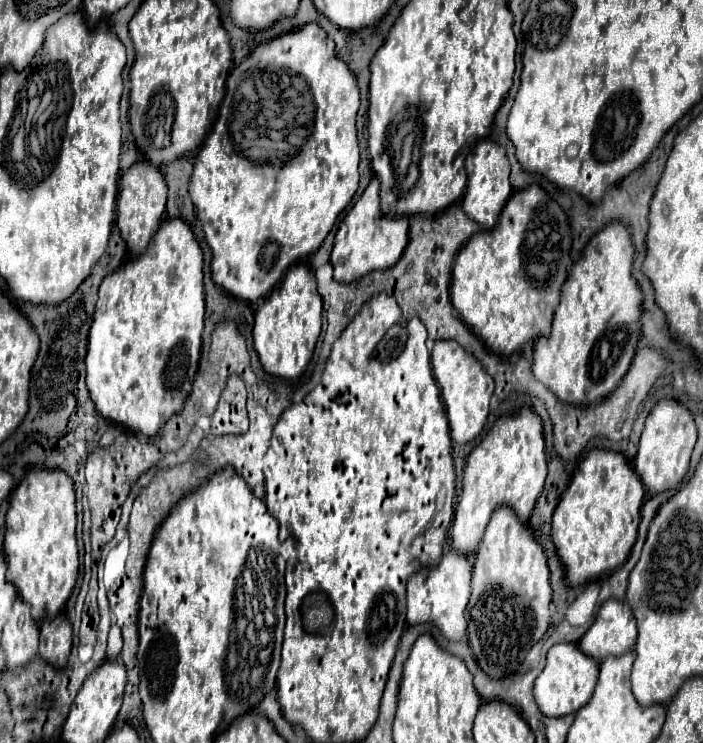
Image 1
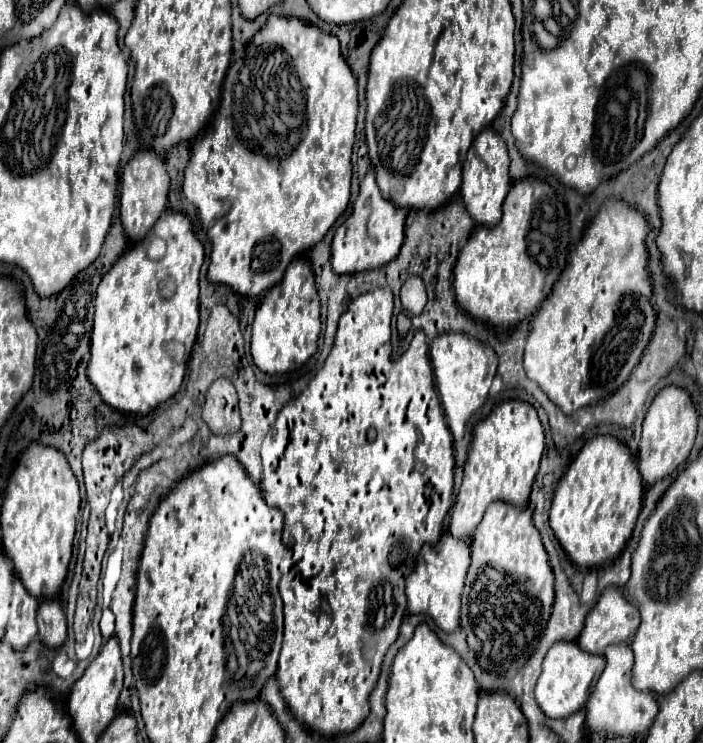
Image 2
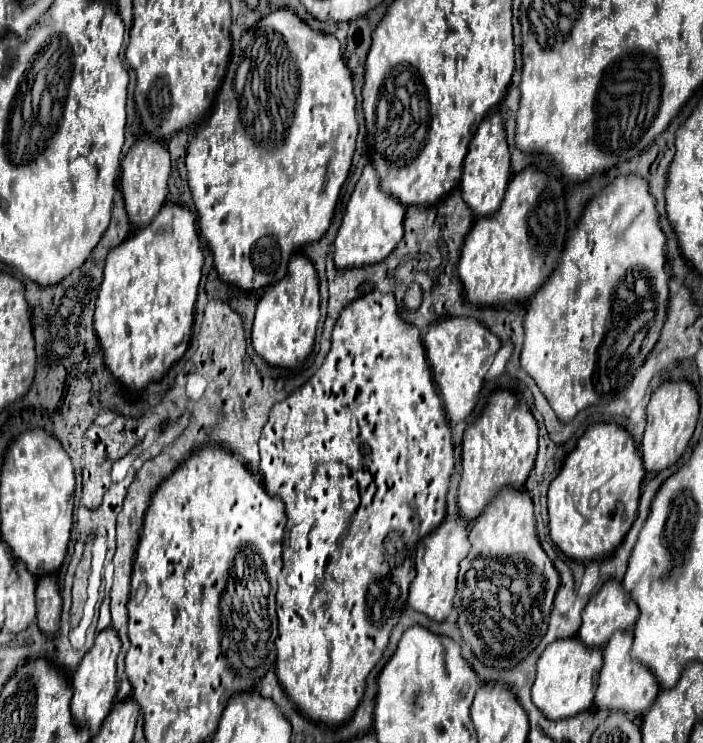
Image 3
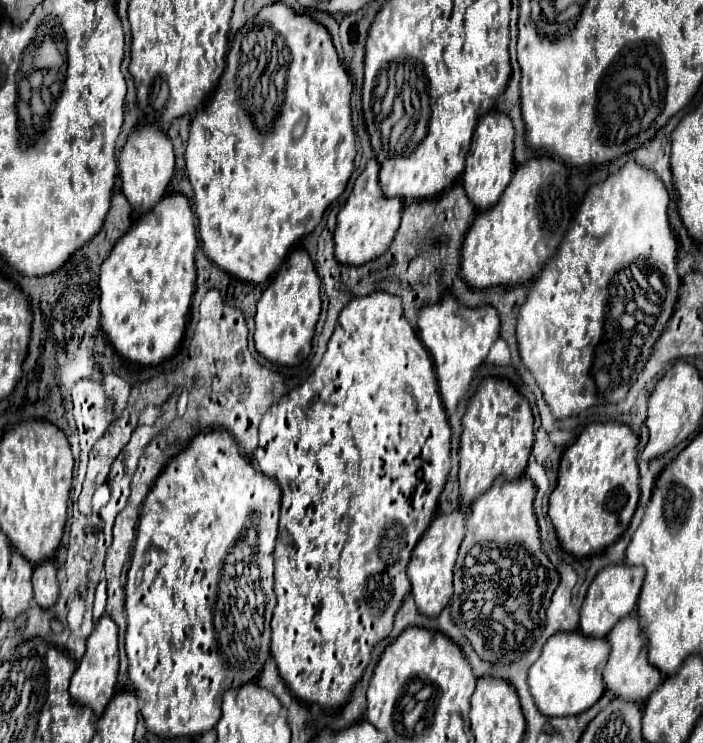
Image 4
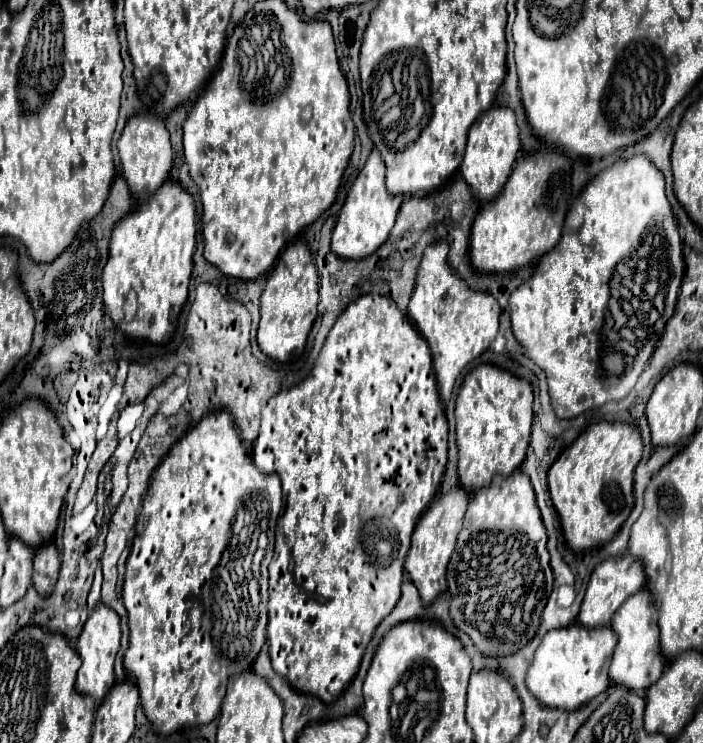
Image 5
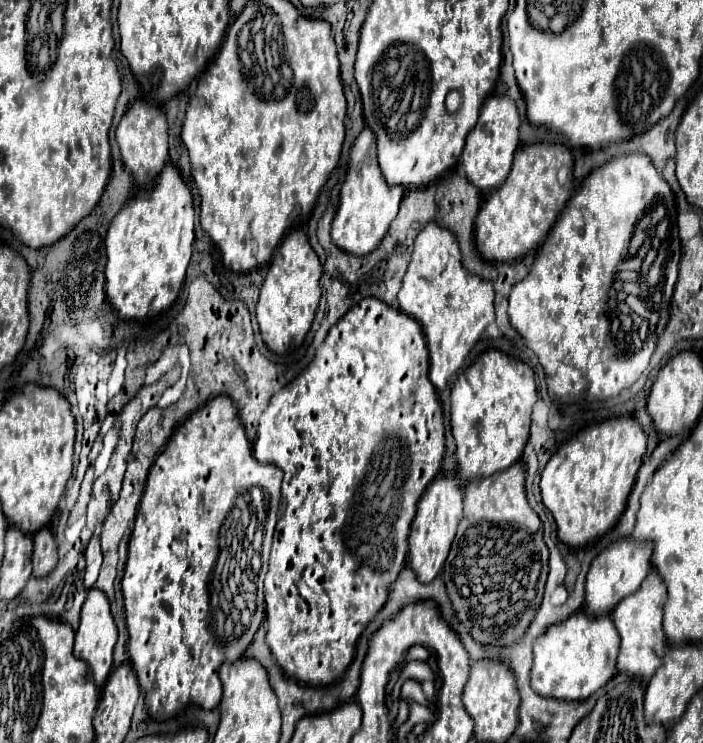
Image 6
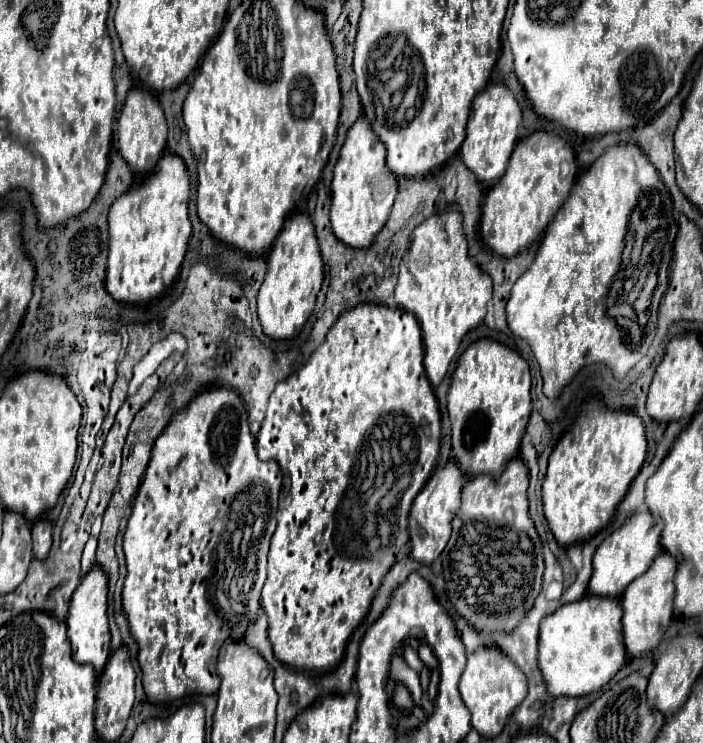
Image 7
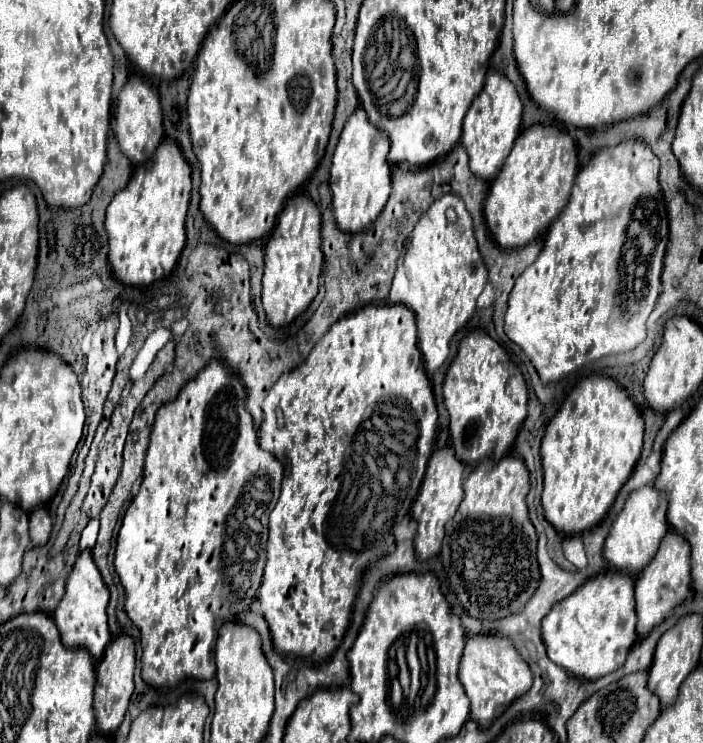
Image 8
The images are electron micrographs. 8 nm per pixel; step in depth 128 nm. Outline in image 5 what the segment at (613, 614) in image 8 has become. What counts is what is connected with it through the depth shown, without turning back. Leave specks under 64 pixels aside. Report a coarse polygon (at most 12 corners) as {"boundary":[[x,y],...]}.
{"boundary":[[550,630],[526,686],[578,710],[610,686],[614,632]]}

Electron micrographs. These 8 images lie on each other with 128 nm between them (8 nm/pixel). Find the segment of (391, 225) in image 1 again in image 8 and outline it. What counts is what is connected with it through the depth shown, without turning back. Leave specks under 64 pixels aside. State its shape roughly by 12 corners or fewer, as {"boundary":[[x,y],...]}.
{"boundary":[[350,116],[332,156],[336,226],[360,234],[390,196],[390,140]]}

